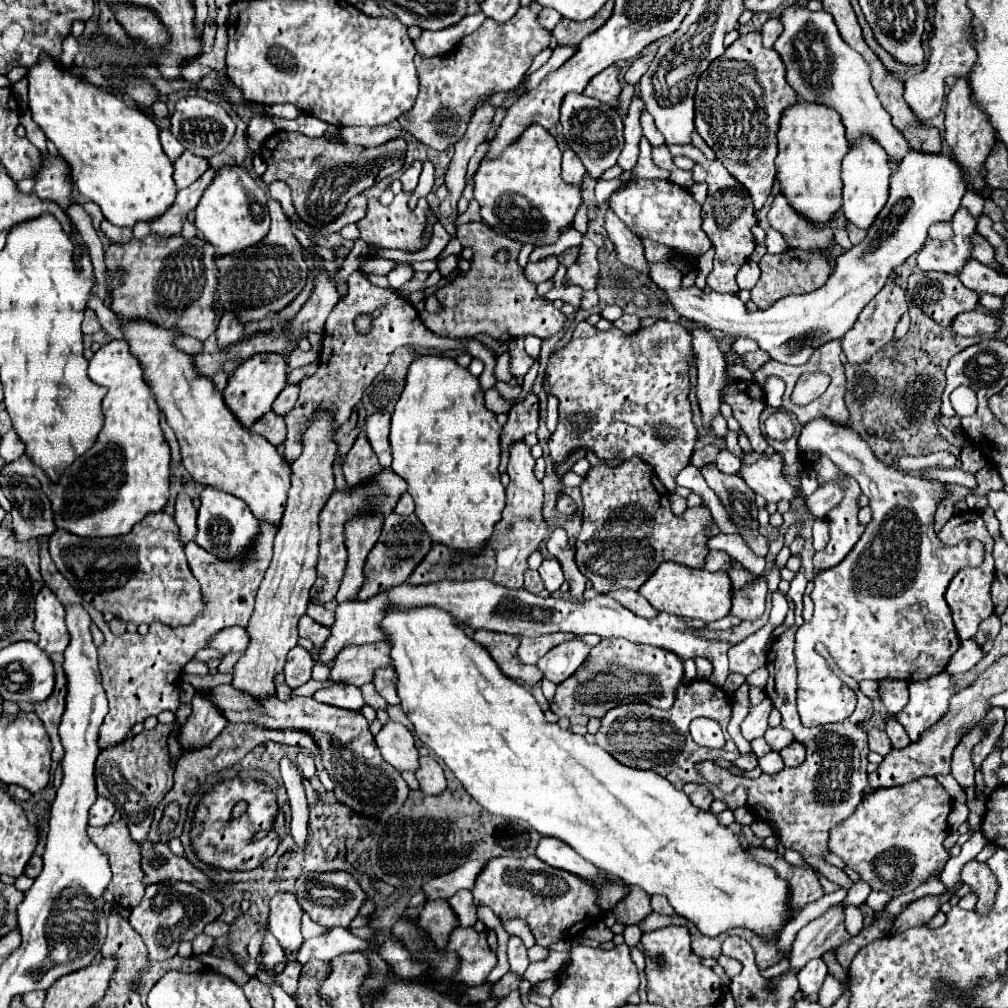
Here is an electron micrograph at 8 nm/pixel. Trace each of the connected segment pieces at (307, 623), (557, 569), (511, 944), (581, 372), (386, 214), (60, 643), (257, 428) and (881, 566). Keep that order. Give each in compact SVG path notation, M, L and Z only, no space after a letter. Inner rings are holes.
M304 615L304 617L300 619L298 629L300 629L300 637L308 637L308 639L314 643L314 647L318 647L318 649L324 645L324 641L328 639L328 633L330 633L328 627L312 621L308 615Z
M544 559L540 567L540 577L550 593L559 590L565 581L561 565L556 559Z
M510 937L510 941L508 941L508 961L510 961L512 971L522 969L522 973L524 973L524 969L528 967L530 961L528 961L526 947L524 947L520 937Z
M582 321L576 325L572 339L550 355L546 365L544 389L548 395L558 397L558 427L548 439L550 457L554 465L566 461L570 453L586 445L594 445L594 453L604 461L620 457L622 461L634 455L652 465L658 479L668 491L676 489L676 475L690 463L694 445L698 441L698 431L692 423L690 413L690 381L688 371L694 365L692 335L678 323L658 321L648 329L626 335L612 327L608 331L596 331L590 323Z
M398 193L388 207L380 205L378 199L368 199L368 213L362 221L358 221L358 227L360 227L360 233L362 233L360 237L366 243L374 243L374 245L386 247L386 249L402 249L402 251L408 251L408 253L424 249L422 235L426 233L426 227L428 227L430 205L428 205L426 199L420 199L418 207L414 211L410 211L408 209L410 197L412 197L412 193Z
M44 587L36 595L34 629L40 635L38 647L42 647L50 655L62 653L70 643L70 635L68 635L68 629L64 623L64 607L48 587Z
M274 411L266 413L262 419L258 419L250 433L254 435L262 435L264 439L268 439L272 445L282 445L284 443L284 437L286 437L286 425L284 425L284 419L280 415L276 415Z
M828 419L810 421L802 429L798 445L802 451L820 451L822 455L828 455L846 475L854 477L862 487L862 493L870 497L872 509L872 521L852 551L840 561L840 565L822 571L814 581L814 591L810 593L814 601L814 641L824 643L836 665L856 681L900 679L910 683L942 673L960 647L960 637L944 599L946 587L958 569L978 567L984 555L980 541L962 541L956 547L944 547L936 537L932 529L934 513L938 503L948 497L948 487L878 461L868 449L868 443L854 429L834 425ZM858 579L866 579L862 589L858 589Z

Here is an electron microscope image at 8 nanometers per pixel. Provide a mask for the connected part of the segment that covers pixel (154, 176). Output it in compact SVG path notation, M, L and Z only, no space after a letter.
M48 57L28 69L28 81L32 119L40 125L44 135L58 147L58 153L72 167L74 185L80 195L88 201L94 201L100 207L104 219L118 227L134 227L138 221L154 221L168 207L172 207L178 193L172 179L172 163L158 141L158 127L146 113L130 109L120 97L112 97L110 91L94 87L82 77L62 71L60 65Z

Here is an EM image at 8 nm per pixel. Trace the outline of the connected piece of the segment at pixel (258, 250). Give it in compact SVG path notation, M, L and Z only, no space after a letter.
M270 199L268 209L270 209L272 225L262 245L242 249L240 253L216 257L218 289L216 289L214 309L218 319L224 313L236 313L236 319L240 323L260 321L284 309L306 285L308 265L304 261L304 249L294 237L294 229L288 217L284 215L284 211L280 209L280 203Z

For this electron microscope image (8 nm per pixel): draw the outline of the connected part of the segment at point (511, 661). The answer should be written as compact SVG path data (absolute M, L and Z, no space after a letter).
M476 631L474 641L478 641L480 645L484 645L488 649L492 659L498 663L500 671L504 675L508 675L510 679L522 681L530 687L542 679L542 673L538 667L524 665L518 659L518 653L516 653L516 649L520 645L518 637L504 635L504 633L492 633L492 631Z

